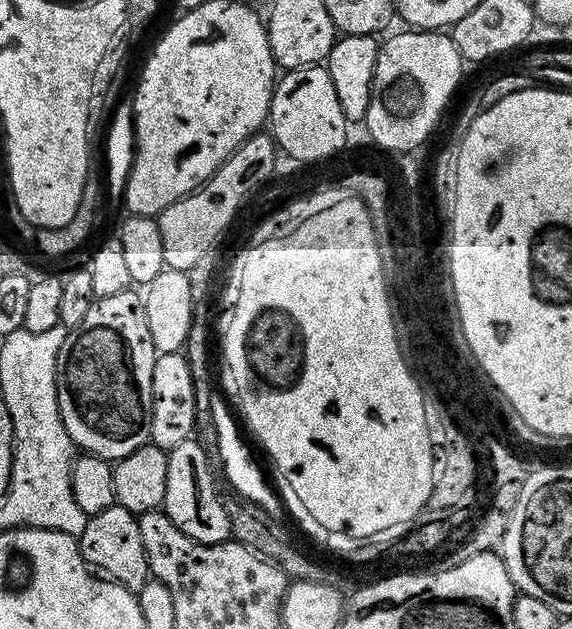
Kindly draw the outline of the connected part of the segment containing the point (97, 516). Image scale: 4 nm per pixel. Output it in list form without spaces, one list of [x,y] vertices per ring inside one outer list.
[[[110,505],[104,511],[87,516],[81,537],[77,538],[78,548],[87,565],[103,569],[109,580],[118,582],[125,589],[137,591],[151,580],[148,559],[144,551],[144,539],[140,539],[138,517],[129,513],[123,505]]]

